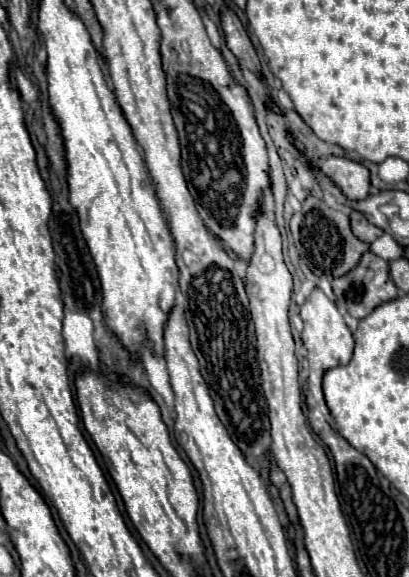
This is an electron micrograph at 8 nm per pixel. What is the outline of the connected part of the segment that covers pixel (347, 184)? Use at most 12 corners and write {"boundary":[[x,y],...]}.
{"boundary":[[327,157],[319,171],[347,199],[369,191],[369,169],[345,157]]}

